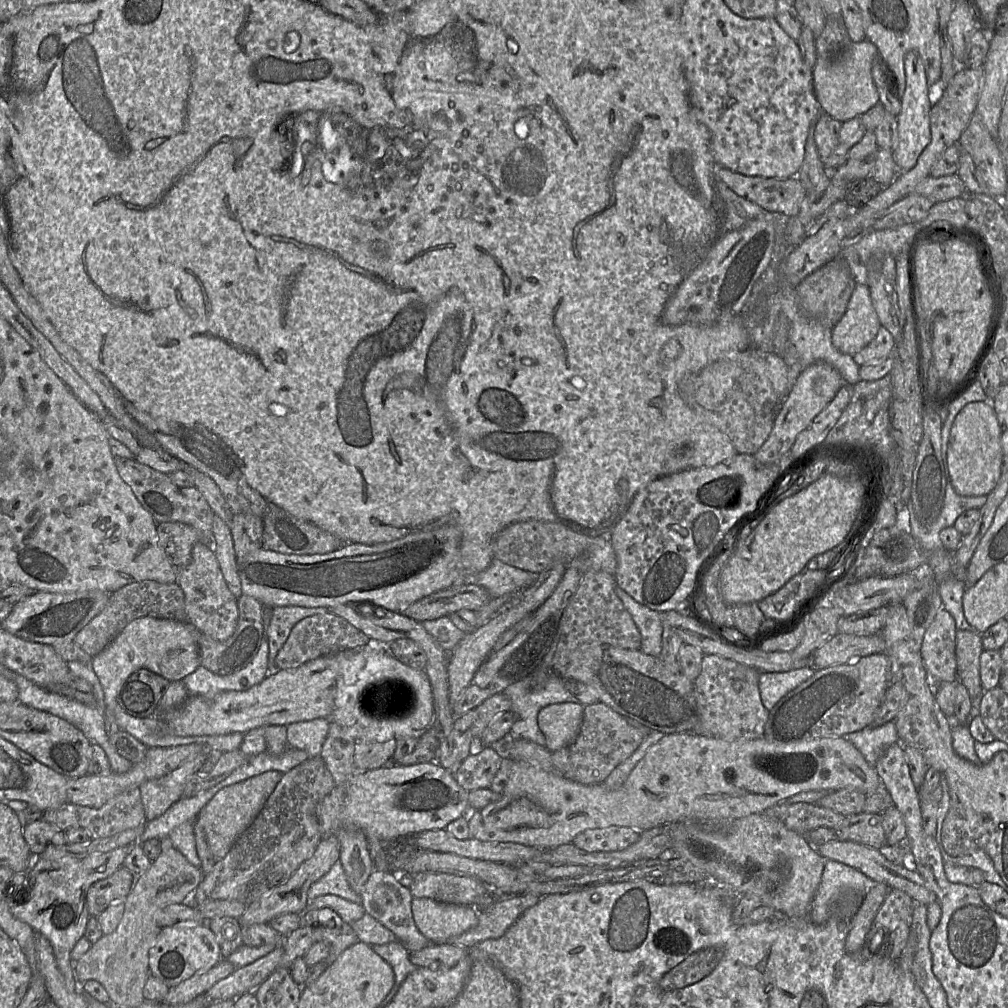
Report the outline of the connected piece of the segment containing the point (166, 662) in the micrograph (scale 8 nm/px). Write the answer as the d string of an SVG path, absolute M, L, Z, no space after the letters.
M141 617L129 622L111 643L91 658L91 668L103 691L101 713L107 734L119 731L115 722L116 695L120 685L135 671L147 669L169 682L182 681L200 666L198 629L190 622Z

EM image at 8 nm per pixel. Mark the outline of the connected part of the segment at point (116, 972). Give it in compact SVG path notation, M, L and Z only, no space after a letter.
M167 837L160 840L161 852L150 867L141 874L134 874L133 886L125 897L124 912L114 932L102 937L76 961L73 962L74 974L78 982L96 980L106 989L110 1002L128 1007L136 1007L145 1001L143 989L150 975L149 950L155 943L161 928L156 923L156 914L171 904L181 904L188 901L202 879L202 871L189 863Z

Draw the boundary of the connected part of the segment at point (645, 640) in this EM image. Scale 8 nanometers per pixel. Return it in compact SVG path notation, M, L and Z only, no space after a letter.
M616 585L615 592L631 614L641 636L641 651L659 657L662 650L663 622L661 613L634 600L624 589Z

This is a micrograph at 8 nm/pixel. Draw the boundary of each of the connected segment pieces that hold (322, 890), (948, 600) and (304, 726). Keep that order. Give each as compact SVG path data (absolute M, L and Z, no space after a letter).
M336 861L330 870L311 884L307 897L309 900L321 895L336 895L351 902L360 903L360 896L350 887L341 862Z
M953 577L944 579L939 585L942 607L954 617L957 630L962 629L978 633L964 617L962 597L965 589L964 580L958 580Z
M325 718L291 723L286 726L287 742L293 748L317 757L329 731L329 721Z

